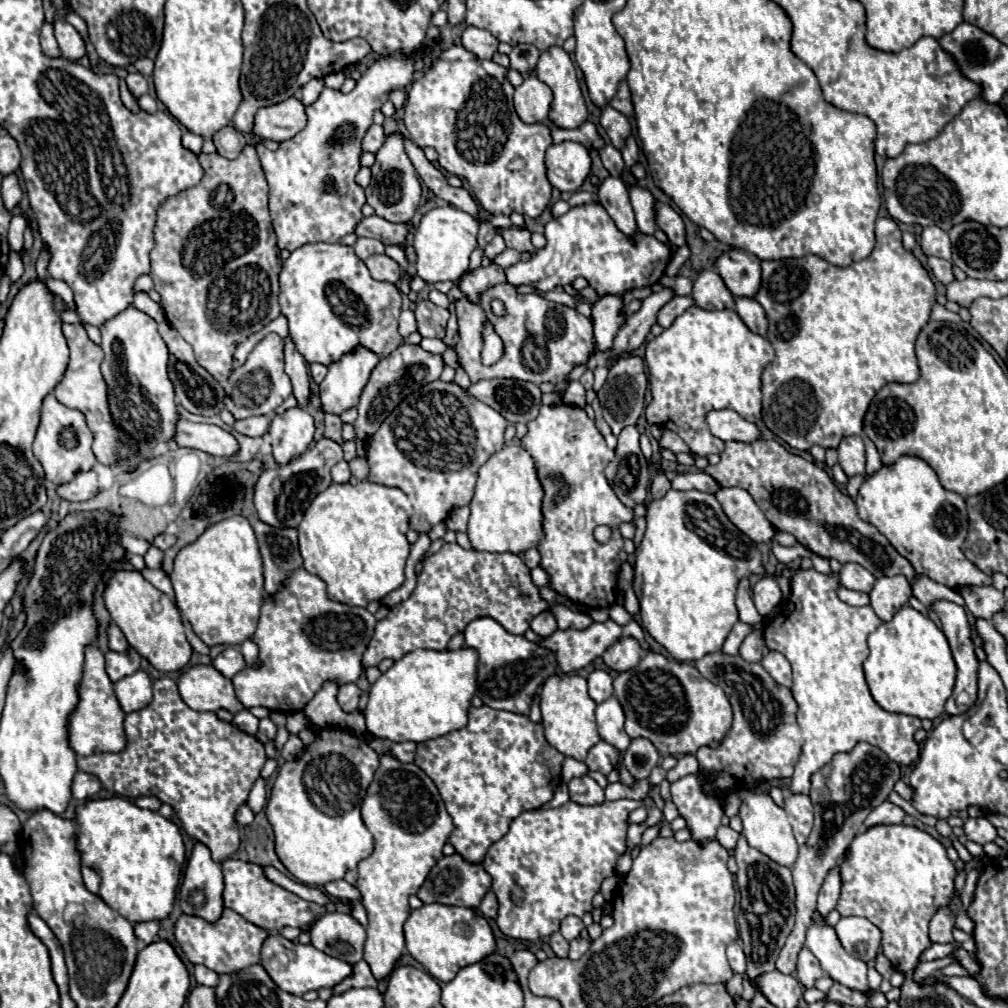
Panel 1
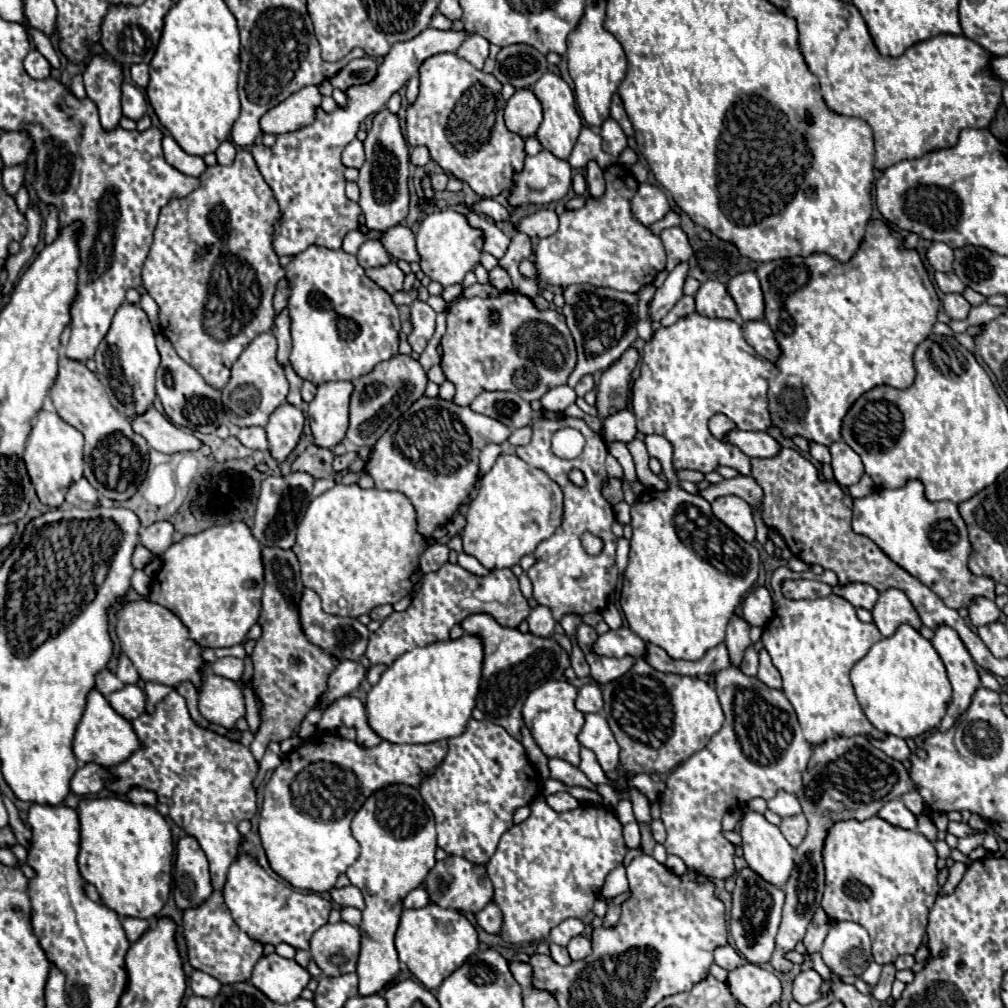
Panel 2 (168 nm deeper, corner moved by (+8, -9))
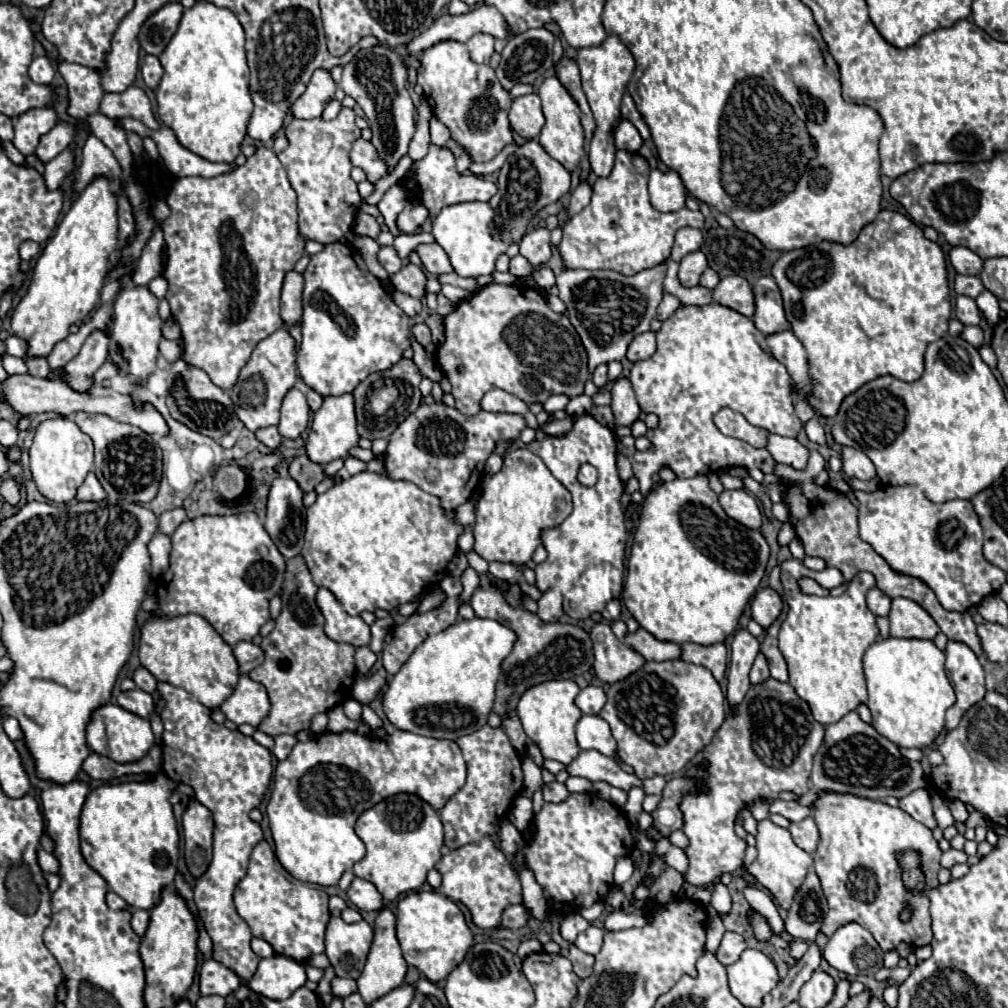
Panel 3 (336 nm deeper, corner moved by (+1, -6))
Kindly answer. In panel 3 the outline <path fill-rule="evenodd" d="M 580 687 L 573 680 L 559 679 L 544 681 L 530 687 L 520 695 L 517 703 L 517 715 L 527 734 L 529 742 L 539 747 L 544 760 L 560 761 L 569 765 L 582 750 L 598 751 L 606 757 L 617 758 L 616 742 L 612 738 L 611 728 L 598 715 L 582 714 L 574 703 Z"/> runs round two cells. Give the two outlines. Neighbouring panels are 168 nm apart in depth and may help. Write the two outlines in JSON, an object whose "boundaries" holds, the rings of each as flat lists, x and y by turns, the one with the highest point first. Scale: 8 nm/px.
{"boundaries":[[[559,679,534,685,520,695,517,715,529,742,539,747,544,760,560,761,566,766,582,751,576,739,576,726,581,719,582,712,574,703,579,691,580,687,575,681]],[[582,714,576,726,576,739,581,750,595,750,606,757,617,758,611,728,599,714]]]}

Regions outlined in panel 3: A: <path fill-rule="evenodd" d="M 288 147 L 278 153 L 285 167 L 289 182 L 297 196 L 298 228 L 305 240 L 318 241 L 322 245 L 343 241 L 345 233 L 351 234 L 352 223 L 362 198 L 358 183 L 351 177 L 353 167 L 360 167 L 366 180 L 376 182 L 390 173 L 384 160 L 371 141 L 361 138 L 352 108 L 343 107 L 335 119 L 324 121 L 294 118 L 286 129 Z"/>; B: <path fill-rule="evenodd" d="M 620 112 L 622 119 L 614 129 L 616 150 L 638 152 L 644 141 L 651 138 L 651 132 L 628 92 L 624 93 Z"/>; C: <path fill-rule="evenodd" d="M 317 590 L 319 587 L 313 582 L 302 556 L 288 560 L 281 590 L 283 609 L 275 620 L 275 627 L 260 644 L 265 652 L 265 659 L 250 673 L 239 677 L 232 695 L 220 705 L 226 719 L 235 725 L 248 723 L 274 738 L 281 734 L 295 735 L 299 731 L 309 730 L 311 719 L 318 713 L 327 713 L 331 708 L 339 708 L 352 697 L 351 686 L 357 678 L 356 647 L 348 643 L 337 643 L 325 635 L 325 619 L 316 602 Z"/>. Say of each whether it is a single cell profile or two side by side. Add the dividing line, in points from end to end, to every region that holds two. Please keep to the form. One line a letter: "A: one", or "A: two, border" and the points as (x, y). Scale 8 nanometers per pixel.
A: two, border (360, 138), (351, 145), (349, 150), (349, 159), (354, 166)
B: two, border (622, 118), (630, 120), (644, 140)
C: two, border (247, 674), (266, 689), (270, 701), (270, 711), (258, 727)

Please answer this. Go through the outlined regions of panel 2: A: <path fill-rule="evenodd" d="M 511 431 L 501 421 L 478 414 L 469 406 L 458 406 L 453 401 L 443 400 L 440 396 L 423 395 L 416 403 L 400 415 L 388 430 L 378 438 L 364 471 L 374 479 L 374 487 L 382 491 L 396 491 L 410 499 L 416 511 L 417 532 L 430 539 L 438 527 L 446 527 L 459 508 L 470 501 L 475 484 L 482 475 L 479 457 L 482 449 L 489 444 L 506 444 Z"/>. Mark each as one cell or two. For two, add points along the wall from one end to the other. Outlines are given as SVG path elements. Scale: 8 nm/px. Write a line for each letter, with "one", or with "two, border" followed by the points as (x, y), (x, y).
A: one

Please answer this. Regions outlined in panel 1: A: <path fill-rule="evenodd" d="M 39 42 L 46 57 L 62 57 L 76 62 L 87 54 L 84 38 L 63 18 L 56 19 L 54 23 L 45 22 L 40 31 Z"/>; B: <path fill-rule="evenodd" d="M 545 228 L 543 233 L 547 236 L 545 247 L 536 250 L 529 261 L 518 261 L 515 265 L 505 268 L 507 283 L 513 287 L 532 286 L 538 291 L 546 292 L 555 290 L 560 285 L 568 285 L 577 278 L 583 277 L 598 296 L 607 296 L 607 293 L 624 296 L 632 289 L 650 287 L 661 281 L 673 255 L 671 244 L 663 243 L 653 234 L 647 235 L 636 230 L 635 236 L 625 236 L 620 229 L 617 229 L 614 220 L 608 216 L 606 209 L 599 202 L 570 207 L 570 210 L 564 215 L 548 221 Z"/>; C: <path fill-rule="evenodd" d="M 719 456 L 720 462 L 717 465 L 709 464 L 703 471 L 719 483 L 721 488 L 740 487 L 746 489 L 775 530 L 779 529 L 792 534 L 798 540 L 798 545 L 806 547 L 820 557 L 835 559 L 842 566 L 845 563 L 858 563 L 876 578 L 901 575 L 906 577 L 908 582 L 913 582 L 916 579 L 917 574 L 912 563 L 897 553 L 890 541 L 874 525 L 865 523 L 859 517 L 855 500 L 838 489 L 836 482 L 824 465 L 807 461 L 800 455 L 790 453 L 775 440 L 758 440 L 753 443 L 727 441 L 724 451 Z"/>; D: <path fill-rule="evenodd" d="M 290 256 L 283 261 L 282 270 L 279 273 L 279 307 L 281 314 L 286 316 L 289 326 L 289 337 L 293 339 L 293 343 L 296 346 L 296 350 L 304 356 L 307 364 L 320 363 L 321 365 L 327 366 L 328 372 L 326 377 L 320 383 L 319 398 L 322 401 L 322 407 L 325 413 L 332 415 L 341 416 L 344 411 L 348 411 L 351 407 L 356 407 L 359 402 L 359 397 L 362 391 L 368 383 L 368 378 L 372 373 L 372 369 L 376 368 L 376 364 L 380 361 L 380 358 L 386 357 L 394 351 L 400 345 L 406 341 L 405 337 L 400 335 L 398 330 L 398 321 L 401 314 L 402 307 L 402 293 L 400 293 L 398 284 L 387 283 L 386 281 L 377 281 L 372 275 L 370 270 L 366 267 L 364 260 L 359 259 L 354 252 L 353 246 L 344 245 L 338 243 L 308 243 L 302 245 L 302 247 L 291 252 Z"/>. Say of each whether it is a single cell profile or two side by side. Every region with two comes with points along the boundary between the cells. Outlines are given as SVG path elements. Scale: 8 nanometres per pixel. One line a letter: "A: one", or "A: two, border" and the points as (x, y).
A: two, border (53, 23), (53, 34), (61, 56)
B: one
C: one
D: two, border (379, 358), (371, 350), (361, 346), (345, 353), (327, 366)

